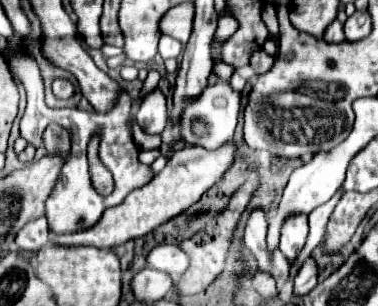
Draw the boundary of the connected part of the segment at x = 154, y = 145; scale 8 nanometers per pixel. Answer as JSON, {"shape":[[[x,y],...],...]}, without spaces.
{"shape":[[[133,123],[133,139],[141,149],[159,149],[161,137],[159,135],[147,135],[137,123]]]}

